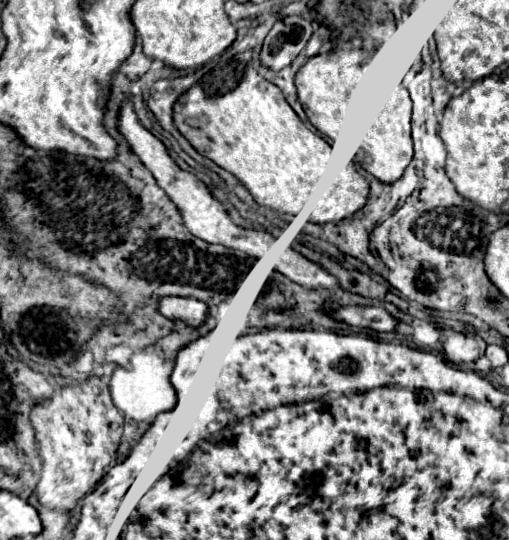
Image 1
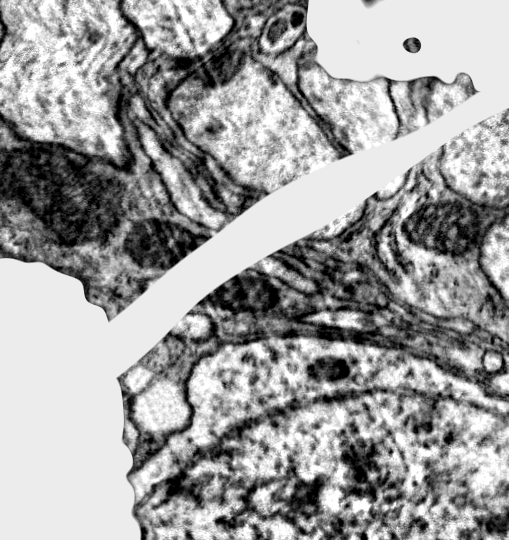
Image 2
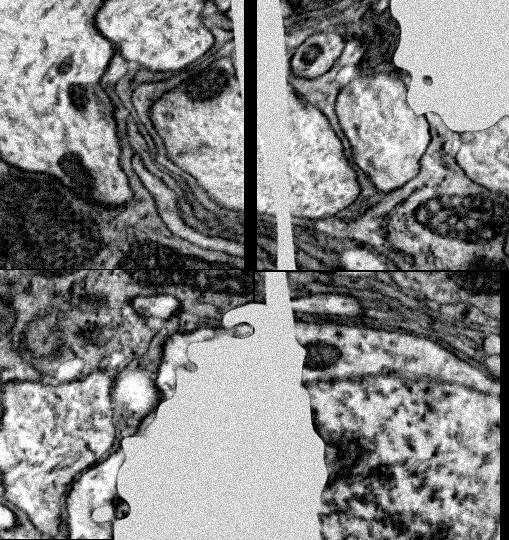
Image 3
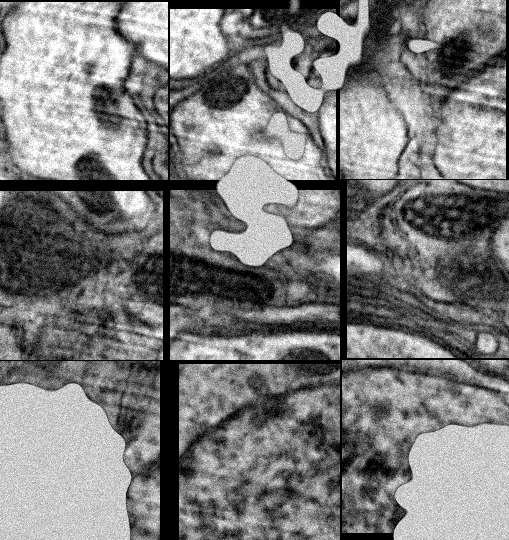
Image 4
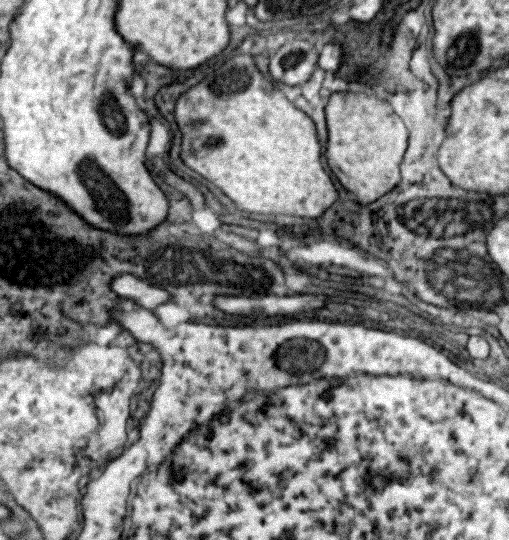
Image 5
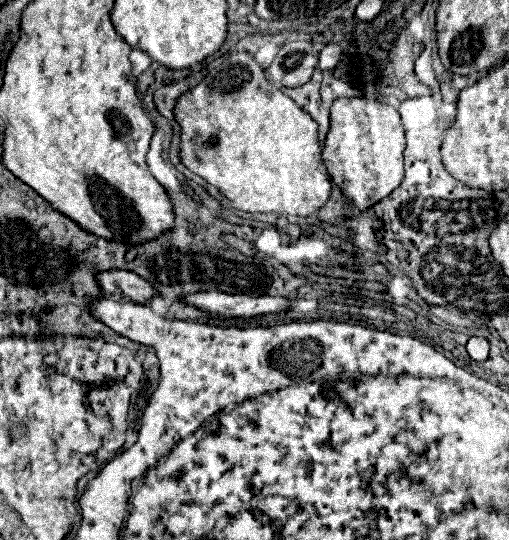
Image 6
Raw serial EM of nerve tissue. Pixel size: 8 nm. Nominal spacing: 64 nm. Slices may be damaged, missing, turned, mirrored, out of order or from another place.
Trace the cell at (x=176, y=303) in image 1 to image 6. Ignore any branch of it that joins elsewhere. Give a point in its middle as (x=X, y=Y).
(x=121, y=283)

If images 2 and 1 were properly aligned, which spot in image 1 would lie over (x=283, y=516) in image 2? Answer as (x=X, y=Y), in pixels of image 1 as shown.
(x=285, y=505)

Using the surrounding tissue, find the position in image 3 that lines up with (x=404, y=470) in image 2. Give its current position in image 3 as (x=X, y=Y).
(x=402, y=457)

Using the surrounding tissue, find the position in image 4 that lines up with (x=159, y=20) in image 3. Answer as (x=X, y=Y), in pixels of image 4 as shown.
(x=178, y=28)

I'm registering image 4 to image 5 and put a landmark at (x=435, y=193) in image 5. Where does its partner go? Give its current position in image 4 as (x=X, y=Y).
(x=442, y=190)

